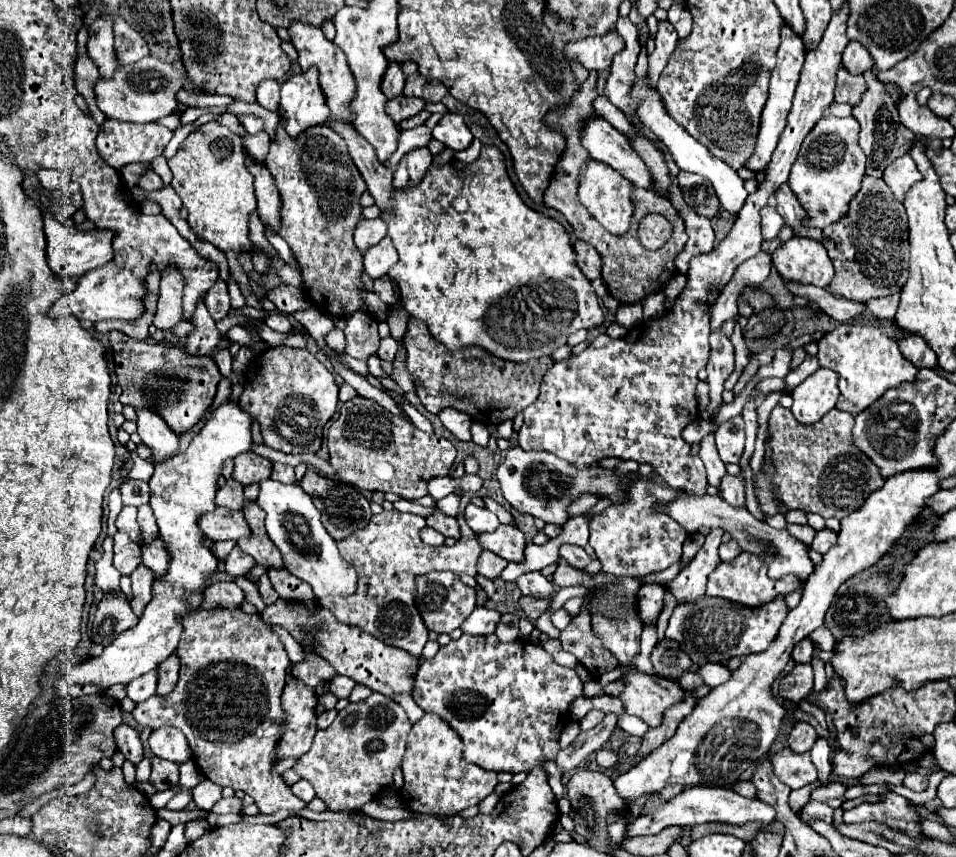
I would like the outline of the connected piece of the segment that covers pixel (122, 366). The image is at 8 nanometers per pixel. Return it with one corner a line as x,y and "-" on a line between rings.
118,330
110,332
108,338
118,384
122,388
120,402
124,406
156,410
178,436
202,420
214,400
216,386
222,380
218,366
208,356
190,356
182,348
138,342

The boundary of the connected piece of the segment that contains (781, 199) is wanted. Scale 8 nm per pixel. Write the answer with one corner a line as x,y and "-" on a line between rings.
788,184
780,186
780,190
776,192
776,198
778,198
778,204
798,204
798,198
794,198

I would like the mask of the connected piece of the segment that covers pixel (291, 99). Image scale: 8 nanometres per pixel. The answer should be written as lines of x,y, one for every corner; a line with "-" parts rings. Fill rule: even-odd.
308,70
302,74
292,76
290,80
286,80
280,88
280,106
278,106
278,116
284,120
284,128
292,138
298,138
298,134
302,134
306,128
310,126
318,126
324,124
328,118
330,110
326,106
324,94
320,90
318,84
318,70

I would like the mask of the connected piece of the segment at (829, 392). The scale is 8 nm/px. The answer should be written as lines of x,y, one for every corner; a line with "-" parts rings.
818,368
792,390
794,404
790,410
800,424
810,426
822,420
822,416
836,406
838,394
838,376
832,370

